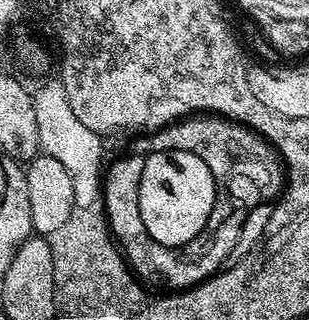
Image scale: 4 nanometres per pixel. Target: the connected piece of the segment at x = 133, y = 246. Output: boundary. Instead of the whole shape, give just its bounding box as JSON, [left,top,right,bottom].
[108,212,242,290]

